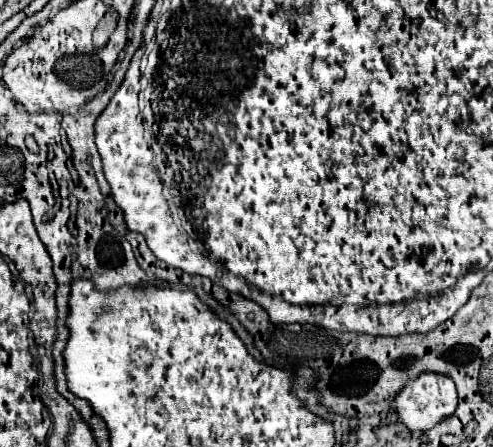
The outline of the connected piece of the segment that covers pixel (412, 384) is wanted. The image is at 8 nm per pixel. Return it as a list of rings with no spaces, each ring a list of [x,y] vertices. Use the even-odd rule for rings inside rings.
[[[423,373],[415,381],[409,381],[407,387],[403,387],[403,391],[397,395],[393,403],[393,409],[399,415],[401,423],[405,423],[409,429],[427,431],[427,429],[433,429],[439,421],[445,421],[447,417],[451,417],[451,413],[455,413],[457,409],[457,403],[459,399],[457,399],[455,383],[449,377],[435,375],[435,373]]]

